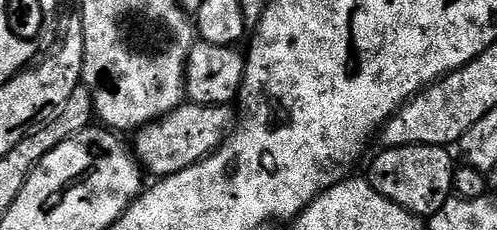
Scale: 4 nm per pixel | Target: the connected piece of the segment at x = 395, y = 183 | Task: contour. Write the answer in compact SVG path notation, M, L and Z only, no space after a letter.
M393 145L381 150L381 153L373 155L369 163L366 180L374 187L374 191L407 209L409 213L427 214L442 195L452 189L454 164L444 145Z

